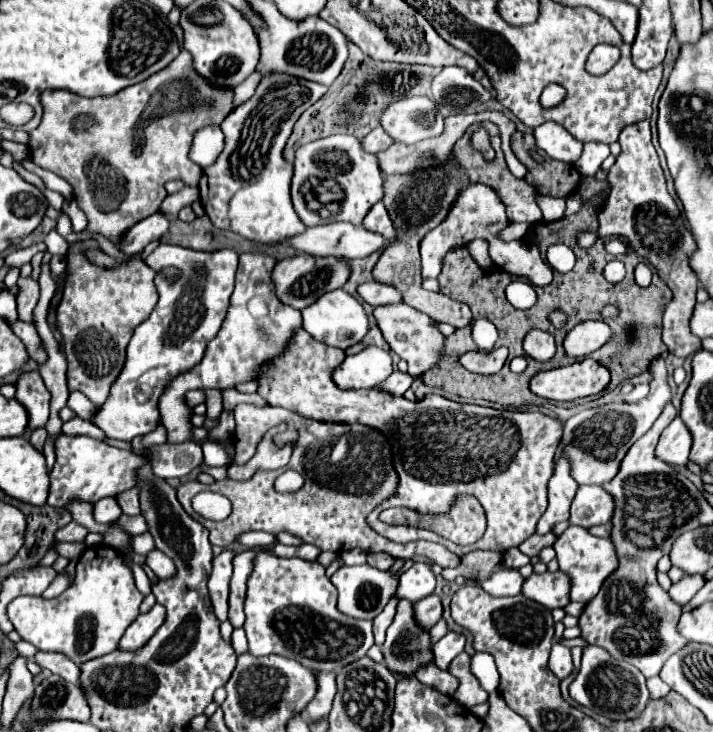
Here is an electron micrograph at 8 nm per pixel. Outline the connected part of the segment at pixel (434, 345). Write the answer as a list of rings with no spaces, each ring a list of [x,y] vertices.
[[[400,302],[400,304],[390,304],[390,306],[378,306],[374,308],[374,316],[376,322],[386,338],[386,342],[390,344],[390,348],[408,364],[408,371],[412,376],[424,374],[426,370],[430,370],[432,366],[438,364],[440,356],[442,356],[442,346],[446,342],[446,336],[438,330],[436,320],[432,320],[428,314]]]

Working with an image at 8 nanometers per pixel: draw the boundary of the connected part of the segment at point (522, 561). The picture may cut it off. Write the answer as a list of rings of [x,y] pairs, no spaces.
[[[512,548],[512,550],[506,550],[506,552],[504,552],[502,564],[504,564],[506,568],[522,568],[522,566],[528,564],[528,556],[522,554],[518,548]]]

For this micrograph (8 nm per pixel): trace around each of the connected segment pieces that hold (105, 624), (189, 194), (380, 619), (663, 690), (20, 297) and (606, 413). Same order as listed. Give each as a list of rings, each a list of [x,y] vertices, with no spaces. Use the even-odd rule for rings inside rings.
[[[100,544],[100,546],[88,548],[80,556],[80,560],[76,564],[76,582],[70,586],[70,590],[64,590],[54,600],[42,600],[38,596],[20,596],[8,606],[8,616],[22,640],[34,644],[38,650],[44,650],[44,652],[62,652],[80,666],[82,662],[100,658],[118,648],[118,640],[122,638],[124,630],[140,614],[138,608],[140,608],[142,600],[144,600],[144,596],[138,592],[138,588],[134,584],[132,570],[122,564],[122,554],[114,548]]]
[[[184,186],[182,190],[167,195],[167,197],[162,202],[159,212],[169,217],[177,217],[179,211],[193,202],[199,199],[199,189],[198,187],[188,187]]]
[[[390,598],[390,602],[386,604],[386,608],[374,618],[374,636],[376,636],[376,644],[382,646],[384,644],[384,636],[388,626],[392,624],[392,618],[396,614],[396,606],[398,606],[398,598]]]
[[[658,676],[648,680],[648,690],[650,690],[650,698],[662,698],[662,696],[666,696],[670,692],[670,688]]]
[[[32,276],[18,278],[18,294],[16,294],[16,304],[18,304],[18,320],[34,324],[34,308],[40,298],[40,286]]]
[[[656,358],[650,366],[654,380],[650,382],[650,392],[636,404],[612,402],[598,408],[578,412],[568,422],[564,422],[564,454],[570,458],[574,468],[574,480],[578,484],[606,484],[610,482],[630,446],[648,432],[654,420],[660,416],[664,406],[670,402],[670,388],[666,384],[666,366],[664,358]]]

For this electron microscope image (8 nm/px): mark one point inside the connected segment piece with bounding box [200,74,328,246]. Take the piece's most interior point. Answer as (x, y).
(247, 190)

